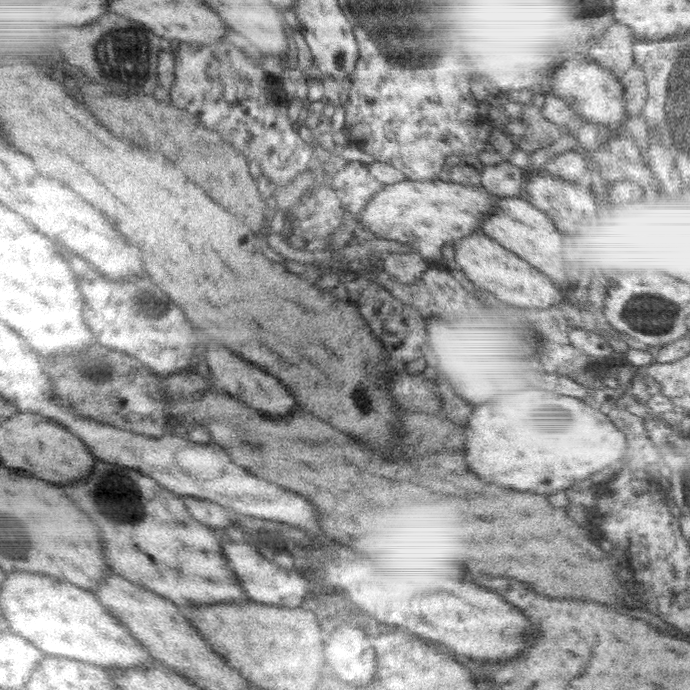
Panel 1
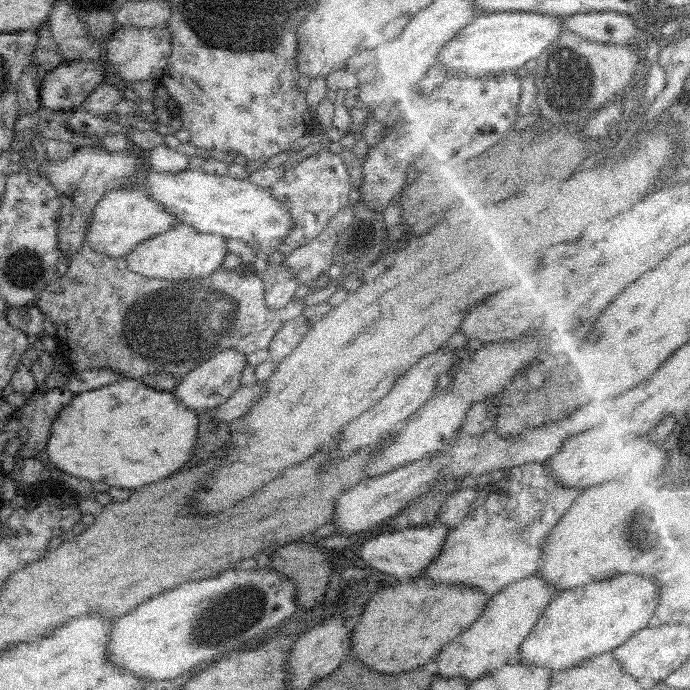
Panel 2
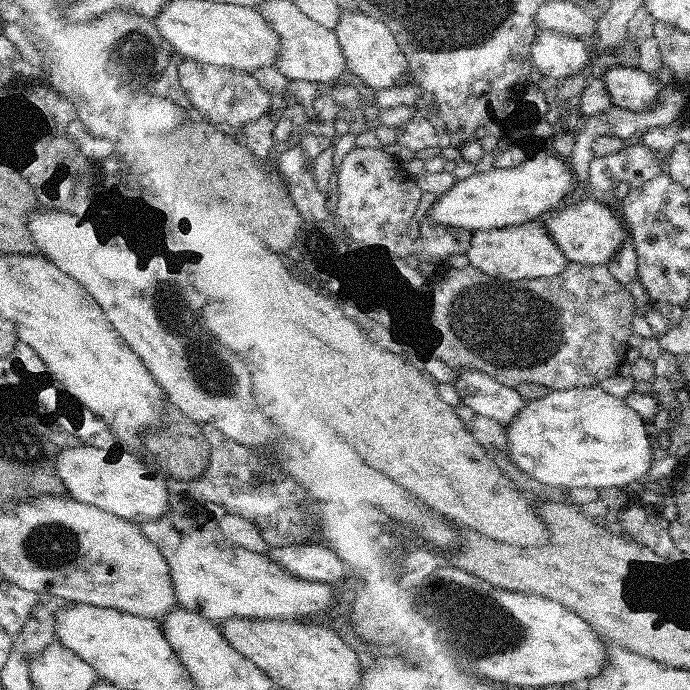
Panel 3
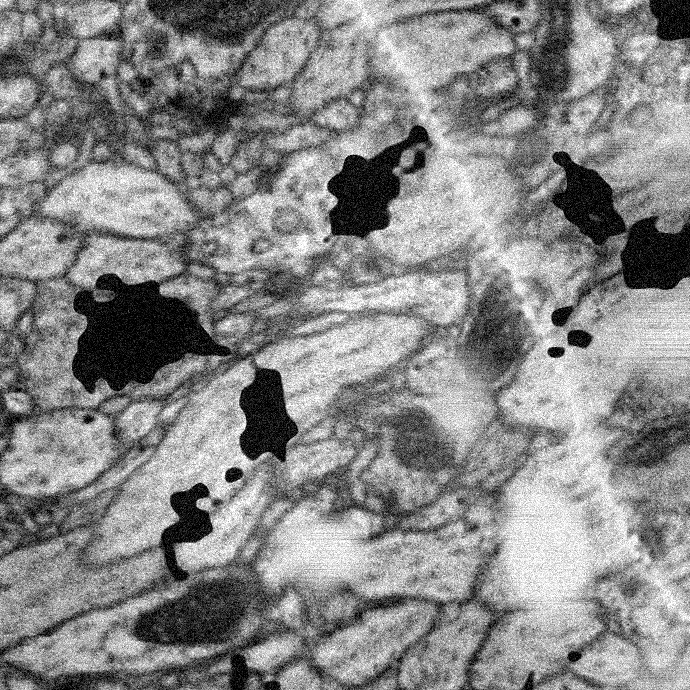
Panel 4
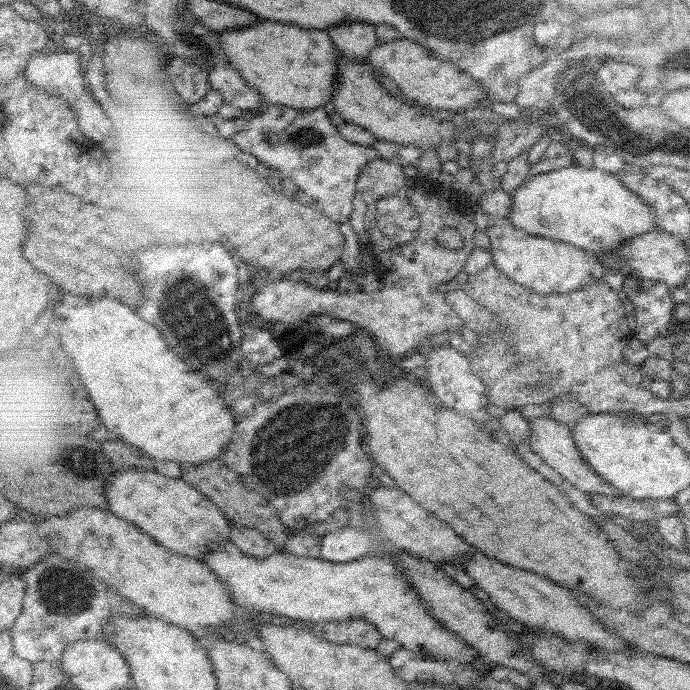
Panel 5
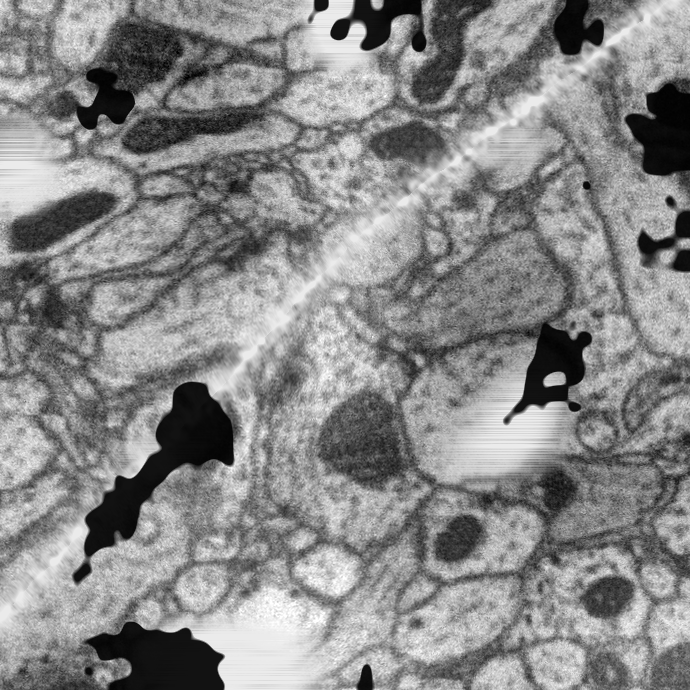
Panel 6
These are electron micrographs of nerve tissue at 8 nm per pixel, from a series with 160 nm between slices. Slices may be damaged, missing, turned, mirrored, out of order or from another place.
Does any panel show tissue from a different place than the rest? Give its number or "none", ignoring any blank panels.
none

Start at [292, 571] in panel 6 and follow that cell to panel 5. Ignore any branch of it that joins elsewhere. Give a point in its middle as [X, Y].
[341, 545]

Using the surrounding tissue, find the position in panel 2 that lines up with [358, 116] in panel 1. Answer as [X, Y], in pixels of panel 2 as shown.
[314, 104]

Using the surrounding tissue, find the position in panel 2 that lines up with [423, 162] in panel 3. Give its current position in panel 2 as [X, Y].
[256, 161]

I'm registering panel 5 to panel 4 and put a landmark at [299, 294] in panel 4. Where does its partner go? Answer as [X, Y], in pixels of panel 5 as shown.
[386, 298]

